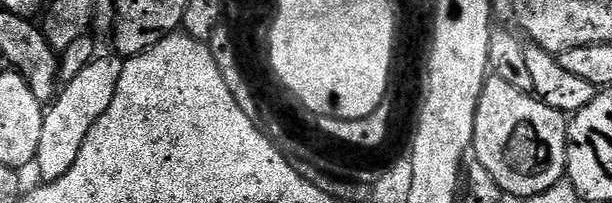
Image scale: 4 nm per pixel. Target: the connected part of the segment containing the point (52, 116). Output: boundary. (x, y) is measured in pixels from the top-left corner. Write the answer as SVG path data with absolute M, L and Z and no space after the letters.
M97 55L73 80L67 81L57 91L55 100L47 105L42 122L42 134L38 137L38 154L35 171L40 171L40 180L45 184L62 178L62 174L70 171L78 154L82 154L82 142L86 142L86 134L94 130L94 122L106 114L110 102L114 102L114 94L118 90L118 80L122 78L124 60L119 55Z

